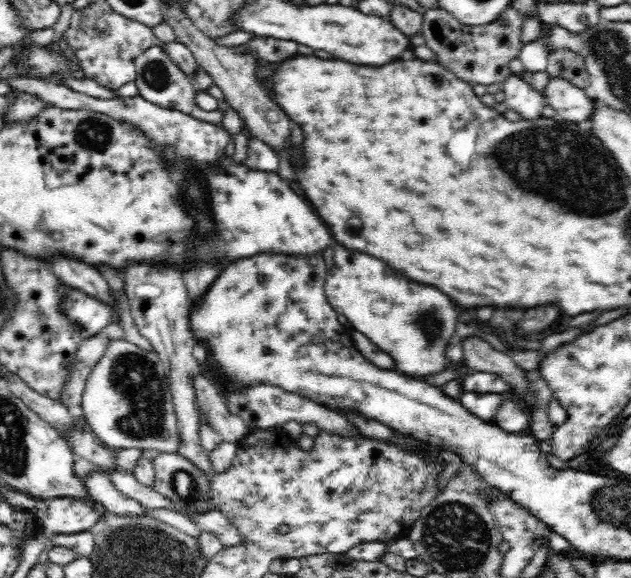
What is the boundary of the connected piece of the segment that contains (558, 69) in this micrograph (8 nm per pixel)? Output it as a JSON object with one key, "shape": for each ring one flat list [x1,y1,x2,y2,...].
{"shape":[[564,47,552,49,548,53,546,73,550,77,562,77,584,91,590,87,590,75,586,71,586,59,572,49,564,49]]}

